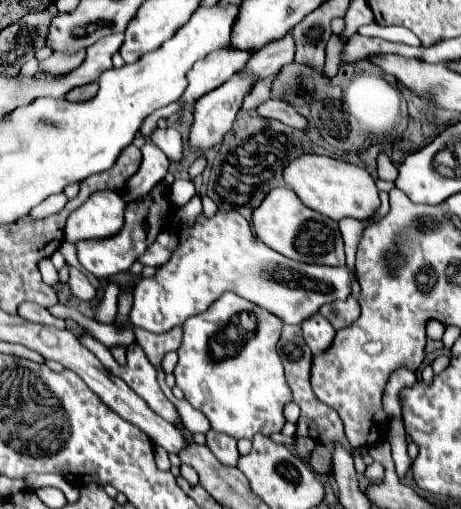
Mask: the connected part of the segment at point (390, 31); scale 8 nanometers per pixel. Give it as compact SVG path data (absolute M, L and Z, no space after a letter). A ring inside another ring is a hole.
M369 24L369 26L361 26L359 28L359 34L363 36L377 36L377 38L383 38L389 40L389 42L403 42L403 44L409 44L409 46L419 46L421 40L407 28L401 28L401 26L379 26L379 24Z

